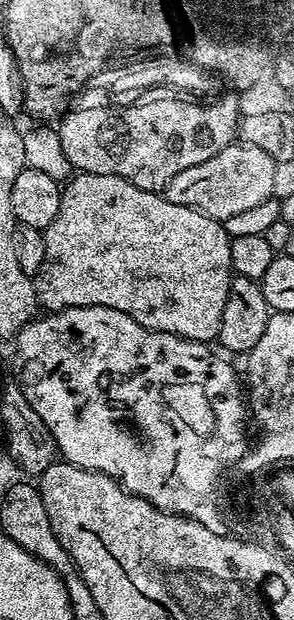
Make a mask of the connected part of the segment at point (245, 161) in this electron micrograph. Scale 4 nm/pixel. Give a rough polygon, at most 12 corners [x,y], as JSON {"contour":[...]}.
{"contour":[[233,142],[181,170],[169,202],[222,222],[276,195],[276,161]]}

